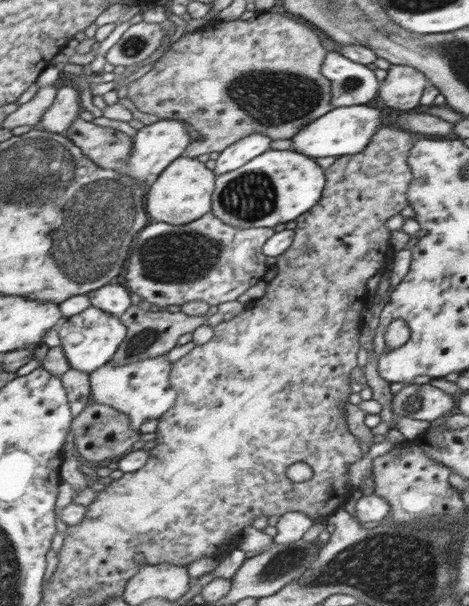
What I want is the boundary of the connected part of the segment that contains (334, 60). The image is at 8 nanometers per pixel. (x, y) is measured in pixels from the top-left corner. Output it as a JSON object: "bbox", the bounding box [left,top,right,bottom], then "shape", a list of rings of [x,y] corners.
{"bbox":[322,52,378,108],"shape":[[[338,52],[326,54],[326,66],[322,74],[331,82],[330,93],[333,108],[365,105],[376,98],[378,81],[362,63],[354,62]]]}

